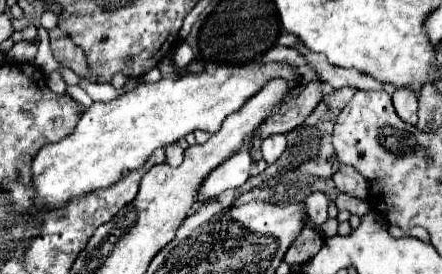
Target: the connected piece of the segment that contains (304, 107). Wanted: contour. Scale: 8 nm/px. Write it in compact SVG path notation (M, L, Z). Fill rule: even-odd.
M312 80L308 82L298 96L294 96L292 100L284 102L278 112L270 114L268 120L264 120L264 124L260 124L252 136L256 138L268 138L272 134L286 134L290 130L294 130L296 126L300 126L304 122L304 118L316 108L316 104L320 102L322 94L320 94L320 82Z

